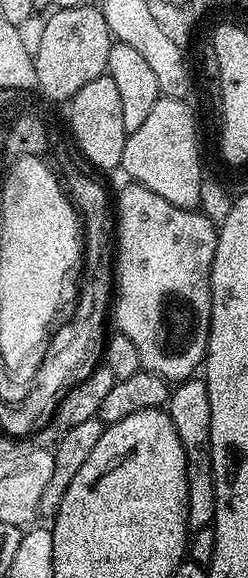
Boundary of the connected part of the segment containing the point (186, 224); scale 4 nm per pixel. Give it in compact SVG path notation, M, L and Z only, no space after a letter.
M141 184L125 185L114 204L118 213L118 251L110 316L114 324L116 320L115 331L134 342L143 371L169 382L186 380L208 355L212 263L218 228L200 210L174 206Z

